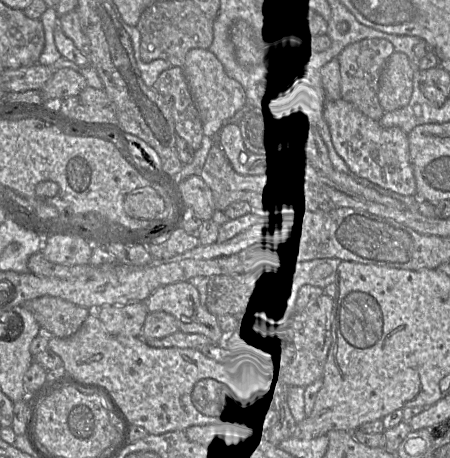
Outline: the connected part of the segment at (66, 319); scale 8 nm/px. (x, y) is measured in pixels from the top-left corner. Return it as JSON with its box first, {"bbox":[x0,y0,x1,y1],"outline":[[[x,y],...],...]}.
{"bbox":[23,296,90,338],"outline":[[[52,296],[27,301],[23,307],[34,315],[41,328],[58,338],[74,335],[90,313],[87,308]]]}

